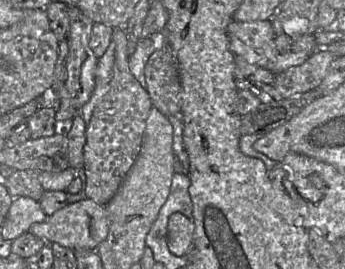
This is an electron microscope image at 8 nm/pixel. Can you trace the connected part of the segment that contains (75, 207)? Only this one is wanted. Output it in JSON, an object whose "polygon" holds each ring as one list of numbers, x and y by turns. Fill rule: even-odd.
{"polygon":[[89,198,67,204,45,221,34,223,27,232,44,240,46,244,57,243,72,250,93,250,107,237,109,218,105,206,95,203]]}

